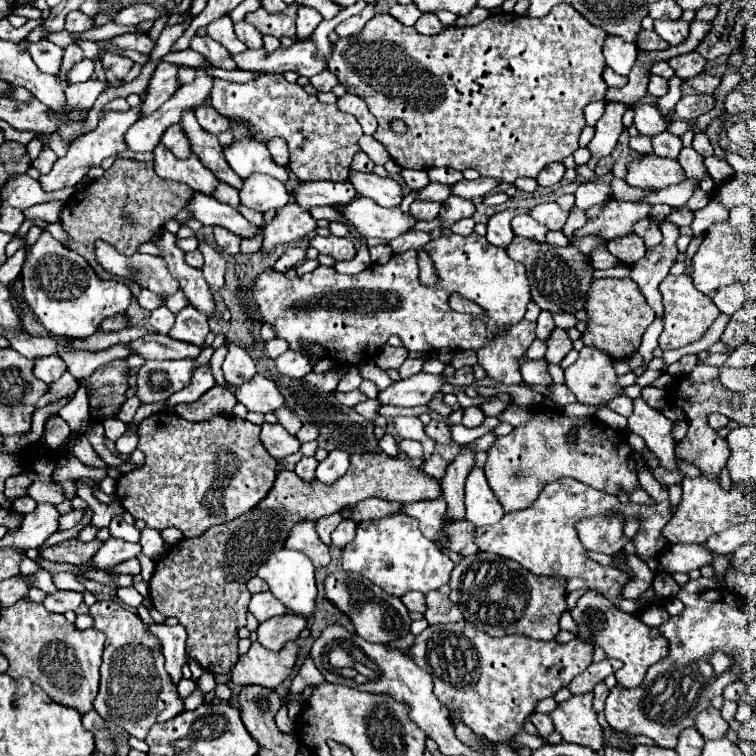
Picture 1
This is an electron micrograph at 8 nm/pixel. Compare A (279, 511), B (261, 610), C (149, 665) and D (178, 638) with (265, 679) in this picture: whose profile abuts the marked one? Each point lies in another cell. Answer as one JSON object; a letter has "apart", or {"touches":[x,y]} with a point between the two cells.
{"A":{"touches":[234,664]},"B":"apart","C":"apart","D":"apart"}

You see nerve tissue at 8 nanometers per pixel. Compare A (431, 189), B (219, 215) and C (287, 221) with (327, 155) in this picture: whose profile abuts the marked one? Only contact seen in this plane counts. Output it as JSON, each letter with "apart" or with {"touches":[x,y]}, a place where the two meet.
{"A":"apart","B":"apart","C":"apart"}

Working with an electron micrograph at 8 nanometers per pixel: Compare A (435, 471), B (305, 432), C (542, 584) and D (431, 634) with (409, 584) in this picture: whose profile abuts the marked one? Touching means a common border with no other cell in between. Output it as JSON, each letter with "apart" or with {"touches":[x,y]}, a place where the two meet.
{"A":"apart","B":"apart","C":{"touches":[450,574]},"D":"apart"}

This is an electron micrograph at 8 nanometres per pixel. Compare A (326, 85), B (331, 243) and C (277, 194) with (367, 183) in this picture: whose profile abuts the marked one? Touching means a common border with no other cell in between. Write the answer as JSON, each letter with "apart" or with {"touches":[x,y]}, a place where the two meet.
{"A":"apart","B":"apart","C":"apart"}

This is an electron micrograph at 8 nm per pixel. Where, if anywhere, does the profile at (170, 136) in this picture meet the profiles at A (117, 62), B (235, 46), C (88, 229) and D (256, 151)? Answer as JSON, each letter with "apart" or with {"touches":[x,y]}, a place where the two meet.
{"A":"apart","B":"apart","C":"apart","D":"apart"}

